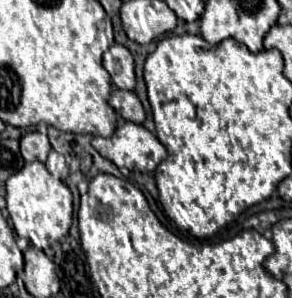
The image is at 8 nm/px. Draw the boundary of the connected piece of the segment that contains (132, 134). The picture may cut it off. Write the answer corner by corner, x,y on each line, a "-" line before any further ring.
125,122
121,124
113,136
109,138
93,138
93,148
103,156
109,158
111,162
117,164
117,168
127,168
127,170
139,170
139,172
153,172
163,160
165,160
165,146
157,140
155,134
151,134
147,128
141,124

